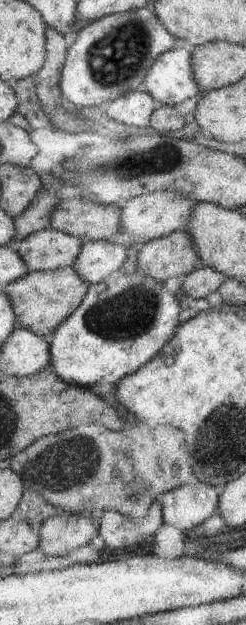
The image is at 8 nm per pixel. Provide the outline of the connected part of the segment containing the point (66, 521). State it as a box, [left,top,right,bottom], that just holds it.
[38,513,100,556]

